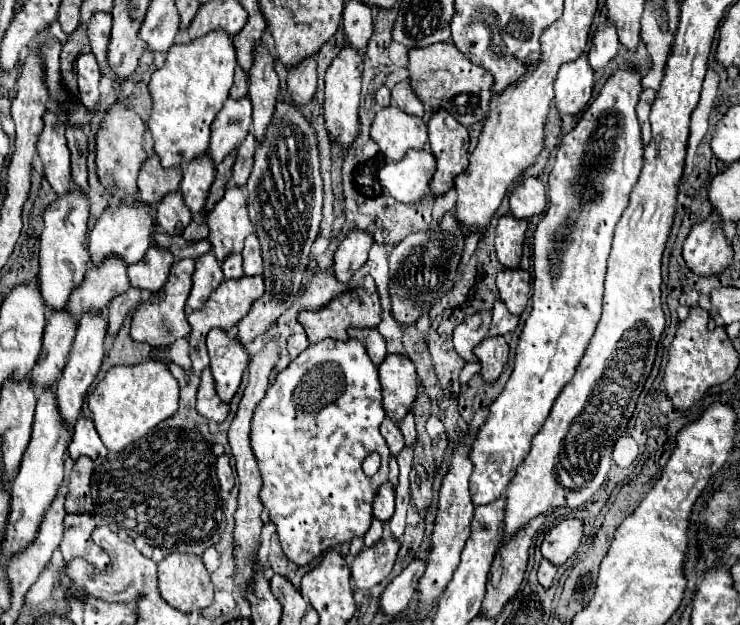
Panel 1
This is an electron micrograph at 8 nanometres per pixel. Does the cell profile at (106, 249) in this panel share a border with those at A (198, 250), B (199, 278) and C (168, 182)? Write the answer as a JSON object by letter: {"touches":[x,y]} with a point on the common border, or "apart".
{"A":{"touches":[150,234]},"B":"apart","C":{"touches":[145,203]}}

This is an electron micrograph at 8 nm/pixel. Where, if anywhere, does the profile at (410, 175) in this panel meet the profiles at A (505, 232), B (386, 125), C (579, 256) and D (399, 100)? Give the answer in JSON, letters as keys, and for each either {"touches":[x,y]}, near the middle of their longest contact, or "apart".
{"A":"apart","B":{"touches":[405,154]},"C":"apart","D":"apart"}

